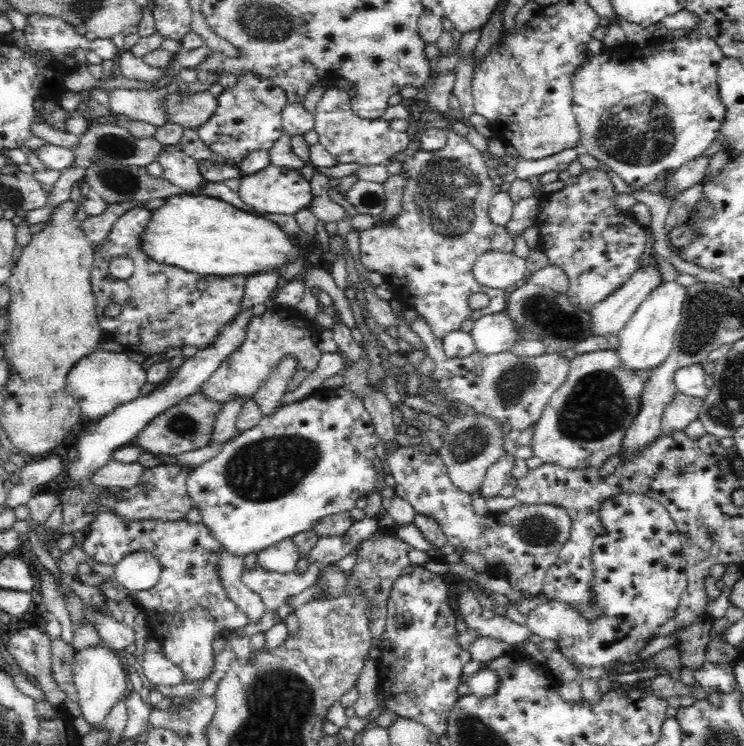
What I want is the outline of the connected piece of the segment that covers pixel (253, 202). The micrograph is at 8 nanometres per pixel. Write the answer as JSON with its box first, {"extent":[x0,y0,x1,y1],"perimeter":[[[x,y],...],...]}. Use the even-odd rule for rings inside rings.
{"extent":[237,165,313,214],"perimeter":[[[274,165],[254,174],[243,175],[237,193],[247,207],[266,214],[294,214],[302,207],[308,207],[313,197],[310,181],[304,179],[298,171]]]}

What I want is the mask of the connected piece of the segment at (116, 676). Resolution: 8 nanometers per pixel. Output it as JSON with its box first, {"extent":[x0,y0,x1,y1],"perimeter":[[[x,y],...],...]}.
{"extent":[72,643,128,730],"perimeter":[[[101,643],[76,652],[72,666],[73,681],[82,716],[94,730],[102,730],[105,728],[104,720],[110,714],[110,710],[113,710],[114,706],[128,694],[126,690],[126,677],[128,675],[124,671],[125,663],[120,656],[116,655],[113,648],[108,648],[104,643]]]}

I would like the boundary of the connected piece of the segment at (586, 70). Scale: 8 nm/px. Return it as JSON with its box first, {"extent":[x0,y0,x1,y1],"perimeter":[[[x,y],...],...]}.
{"extent":[571,29,726,187],"perimeter":[[[692,29],[692,32],[688,33],[687,36],[679,39],[654,40],[654,46],[656,46],[656,54],[648,56],[648,46],[644,45],[642,54],[640,54],[640,50],[634,50],[636,58],[628,58],[626,62],[624,62],[624,58],[616,58],[616,56],[612,56],[610,50],[603,48],[599,54],[590,55],[587,62],[574,73],[574,96],[572,96],[573,106],[571,110],[575,114],[575,120],[578,123],[581,150],[597,158],[633,187],[646,186],[646,184],[654,182],[660,172],[664,172],[664,170],[673,172],[686,164],[686,162],[700,156],[702,152],[706,152],[711,142],[718,137],[718,132],[722,128],[724,114],[726,114],[726,107],[724,107],[724,103],[722,103],[719,96],[717,82],[718,65],[724,55],[722,54],[722,49],[718,47],[718,43],[712,37],[704,34],[699,29]]]}

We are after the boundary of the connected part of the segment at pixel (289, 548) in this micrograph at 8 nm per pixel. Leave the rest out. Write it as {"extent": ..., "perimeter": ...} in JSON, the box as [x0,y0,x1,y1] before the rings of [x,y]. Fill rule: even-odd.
{"extent":[258,538,300,574],"perimeter":[[[285,538],[258,553],[259,567],[267,572],[288,574],[296,572],[300,552],[292,538]]]}

